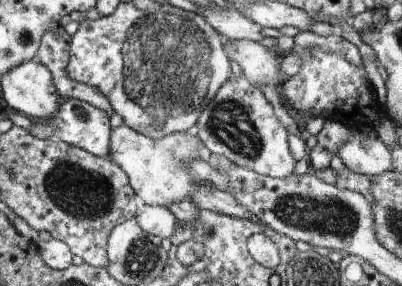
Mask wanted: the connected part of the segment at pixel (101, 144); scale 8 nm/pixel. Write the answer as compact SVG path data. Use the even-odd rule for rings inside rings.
M69 98L51 115L51 119L33 121L31 127L26 130L37 139L54 139L63 144L83 148L85 151L99 157L110 157L110 137L113 128L109 121L109 115L103 109L95 107L94 104L79 101L77 98Z

